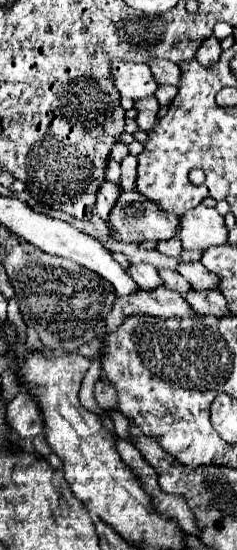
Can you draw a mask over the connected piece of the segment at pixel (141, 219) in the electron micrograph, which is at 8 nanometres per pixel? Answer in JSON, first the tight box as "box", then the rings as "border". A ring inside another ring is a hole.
{"box":[108,191,180,241],"border":[[[122,191],[108,219],[114,239],[120,241],[160,241],[172,239],[178,233],[180,217],[156,207],[138,191]]]}

